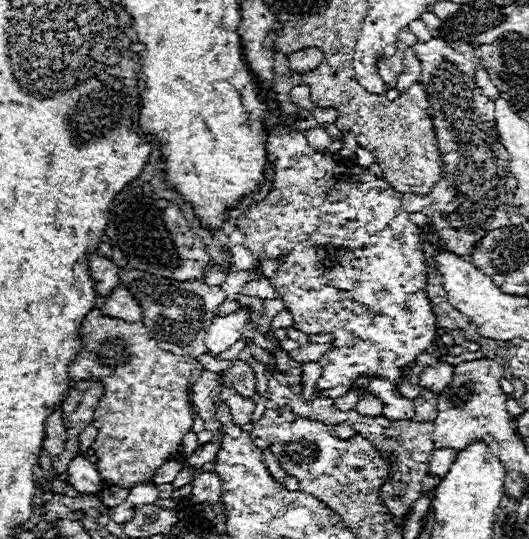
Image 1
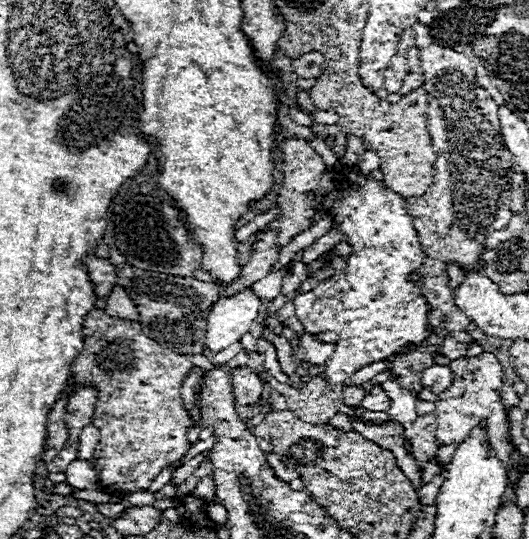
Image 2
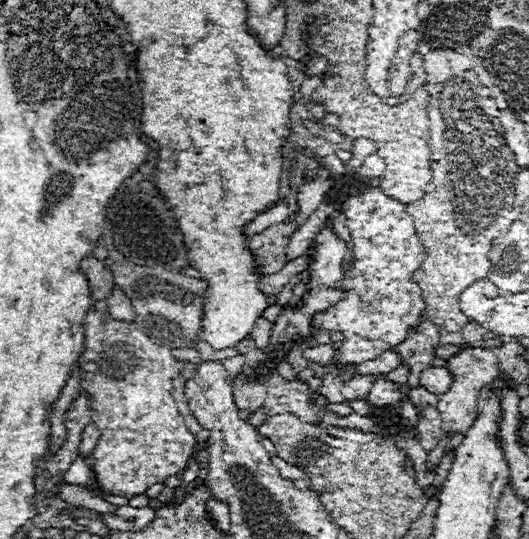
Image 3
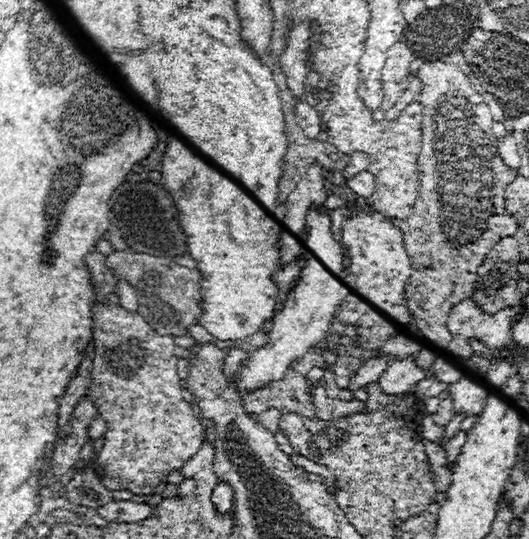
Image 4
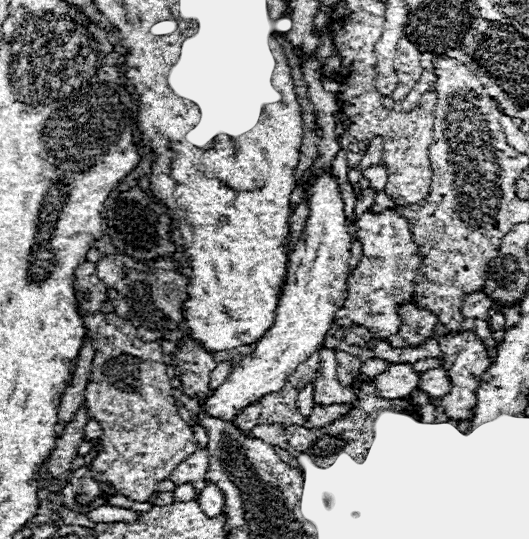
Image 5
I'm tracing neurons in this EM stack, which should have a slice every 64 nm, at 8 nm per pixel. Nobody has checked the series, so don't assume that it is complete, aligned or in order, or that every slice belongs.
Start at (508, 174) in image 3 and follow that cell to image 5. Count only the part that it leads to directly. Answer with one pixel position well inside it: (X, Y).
(459, 228)

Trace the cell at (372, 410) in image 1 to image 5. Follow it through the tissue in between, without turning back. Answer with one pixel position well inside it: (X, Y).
(398, 381)

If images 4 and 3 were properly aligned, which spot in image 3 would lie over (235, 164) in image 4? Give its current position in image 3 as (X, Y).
(246, 152)

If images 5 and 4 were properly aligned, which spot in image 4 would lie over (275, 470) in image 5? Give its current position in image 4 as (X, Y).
(283, 462)

